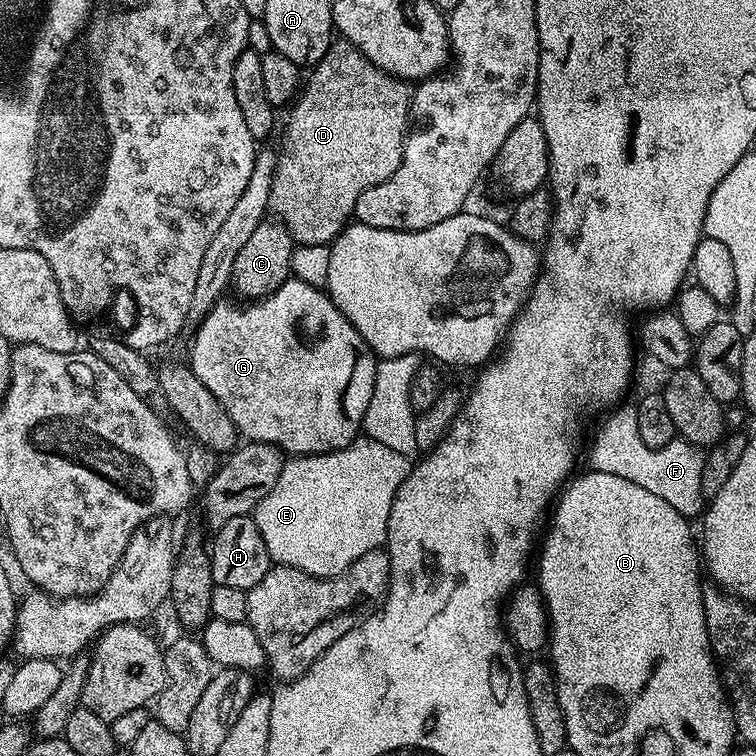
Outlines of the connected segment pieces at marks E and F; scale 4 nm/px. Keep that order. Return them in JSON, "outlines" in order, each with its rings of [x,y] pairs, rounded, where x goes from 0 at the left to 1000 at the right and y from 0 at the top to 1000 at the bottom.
{"outlines":[[[[483,575],[450,593],[450,624],[434,624],[427,615],[402,620],[396,607],[382,607],[336,679],[361,747],[377,746],[411,762],[446,762],[479,733],[508,725],[521,653],[546,618],[541,604]]],[[[821,533],[806,545],[810,546],[800,553],[799,562],[790,569],[783,582],[783,599],[778,603],[783,612],[779,614],[782,623],[817,627],[817,632],[840,638],[860,648],[860,653],[870,653],[870,659],[886,664],[897,680],[911,685],[925,684],[934,672],[934,657],[929,653],[933,599],[919,587],[909,587],[898,579],[874,593],[854,590],[854,585],[849,585],[849,574],[844,574],[844,548],[835,533]]]]}

